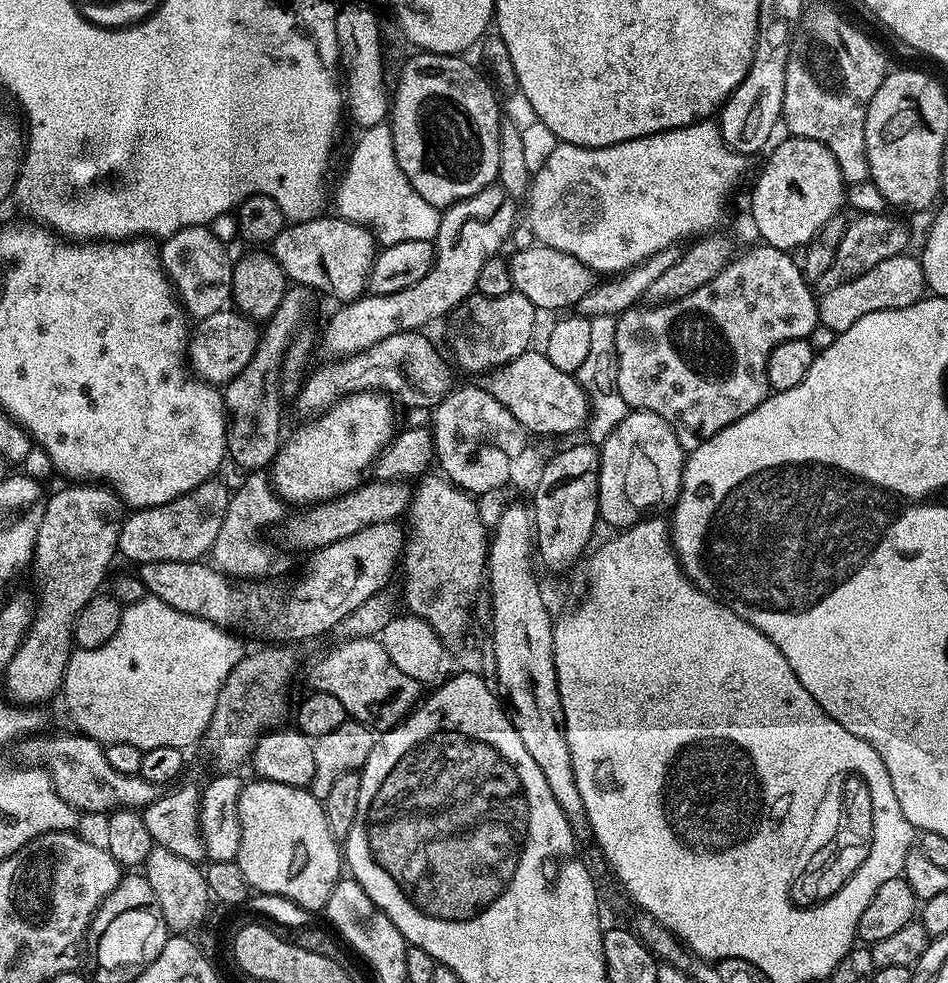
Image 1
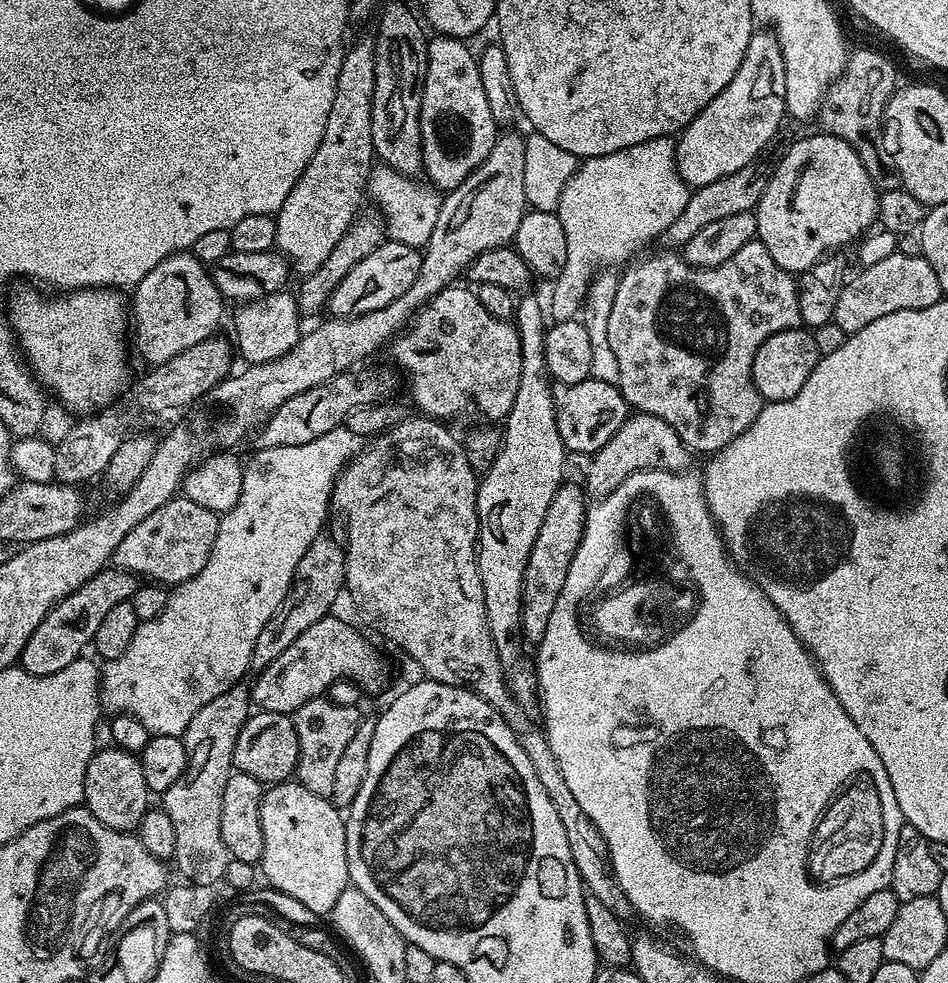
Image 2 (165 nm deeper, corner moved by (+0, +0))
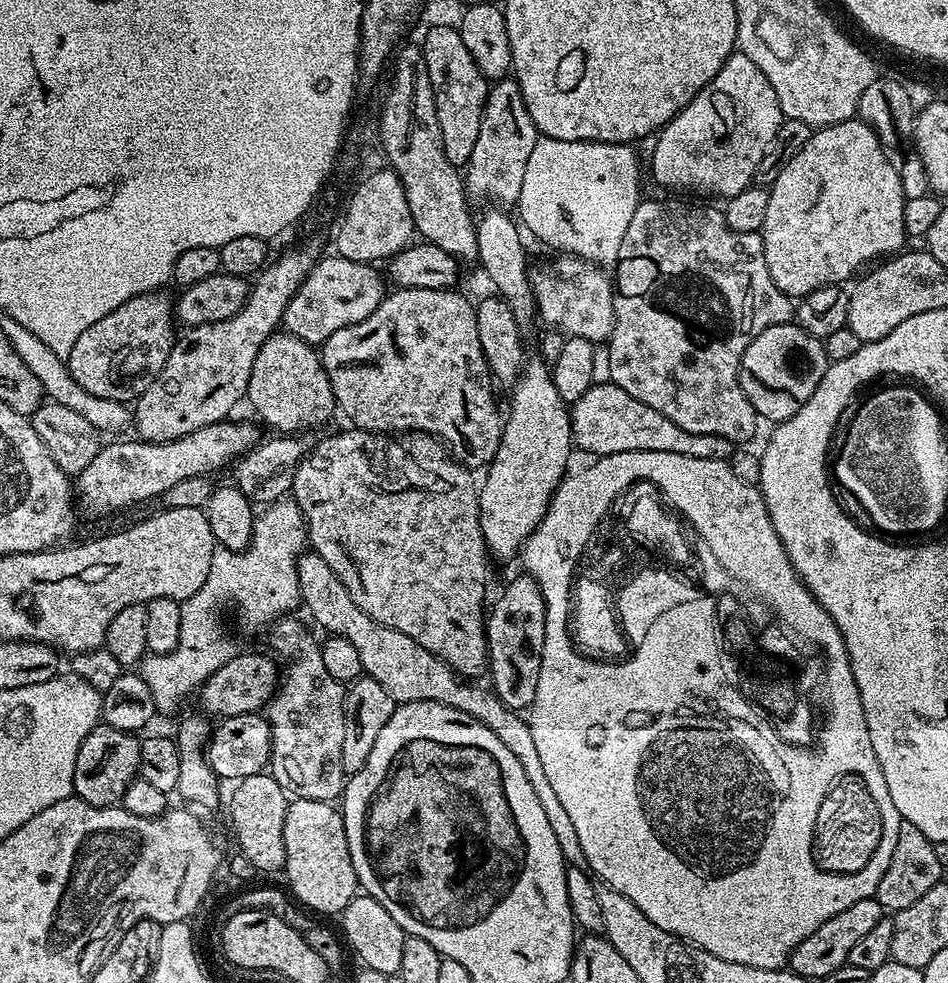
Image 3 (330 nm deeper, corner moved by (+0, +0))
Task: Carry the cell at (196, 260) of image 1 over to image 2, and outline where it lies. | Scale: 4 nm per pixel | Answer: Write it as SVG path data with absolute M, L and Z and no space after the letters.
M191 251L176 252L167 256L142 282L138 282L131 289L130 295L130 332L136 335L134 352L141 356L151 366L159 366L170 362L178 354L190 350L190 346L198 346L206 338L210 338L217 331L220 319L224 316L225 297L220 295L220 287L212 280L211 271Z

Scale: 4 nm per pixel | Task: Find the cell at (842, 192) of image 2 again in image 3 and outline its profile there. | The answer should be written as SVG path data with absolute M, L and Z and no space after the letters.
M853 118L843 120L837 124L825 124L817 127L809 135L808 141L802 146L802 150L798 150L798 154L794 154L794 158L790 158L790 162L784 164L784 167L780 169L778 178L768 188L766 222L762 229L762 235L764 238L766 266L770 270L770 278L774 278L774 286L778 286L778 290L782 290L790 297L799 298L827 284L843 285L845 282L848 282L844 280L850 279L849 281L851 281L861 271L859 268L867 260L876 262L881 258L888 258L893 254L899 253L905 247L904 243L906 243L904 223L902 222L904 202L904 187L900 181L900 170L892 165L889 153L886 151L884 145L880 143L880 137L876 135L876 132L870 125L865 124L859 118Z

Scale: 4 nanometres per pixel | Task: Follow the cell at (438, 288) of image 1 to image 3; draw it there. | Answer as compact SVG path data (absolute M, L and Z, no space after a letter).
M514 78L495 81L489 87L488 97L482 110L482 126L478 130L478 142L474 154L470 154L466 165L466 192L469 197L492 200L493 205L515 205L522 190L522 177L530 162L530 154L538 139L530 110L522 98L522 90Z

